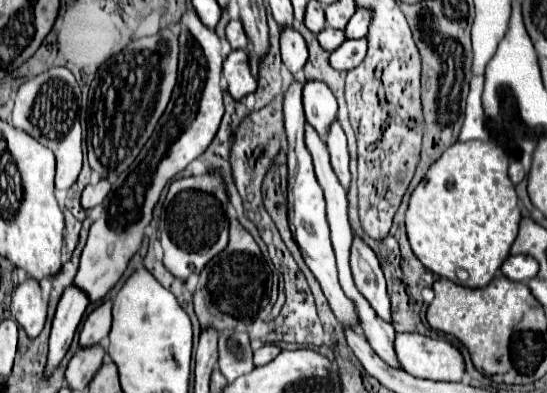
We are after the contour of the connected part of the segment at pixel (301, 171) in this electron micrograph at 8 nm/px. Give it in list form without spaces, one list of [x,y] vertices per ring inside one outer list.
[[[292,79],[286,95],[284,95],[284,123],[286,123],[286,135],[288,135],[288,221],[290,229],[294,235],[294,241],[300,247],[300,253],[312,271],[312,275],[318,279],[336,319],[344,327],[356,327],[358,319],[352,307],[352,301],[344,295],[338,275],[336,275],[336,261],[334,261],[334,251],[330,245],[330,233],[328,233],[328,223],[326,223],[326,209],[324,209],[324,195],[322,189],[314,177],[314,167],[312,167],[312,157],[306,149],[304,143],[304,109],[302,109],[302,83],[298,79]]]

